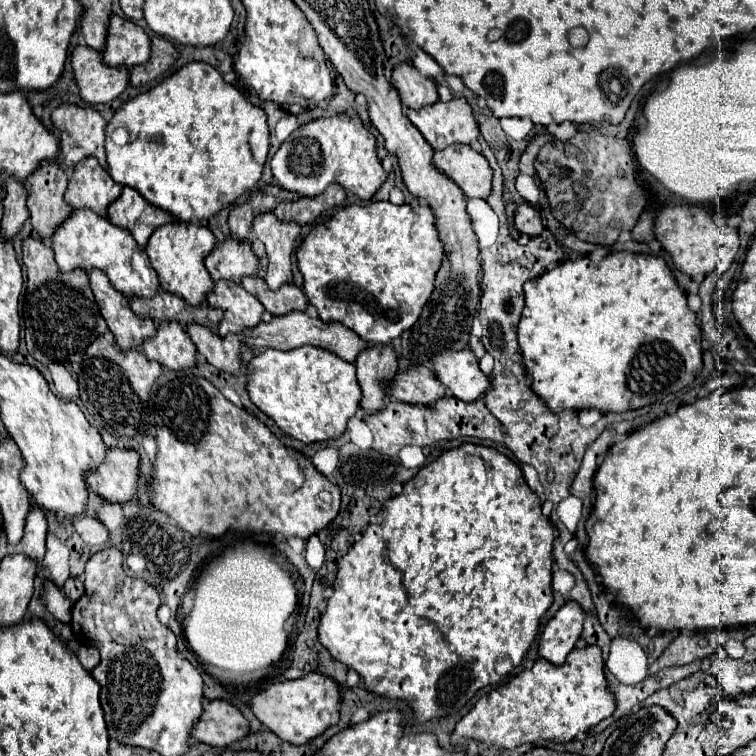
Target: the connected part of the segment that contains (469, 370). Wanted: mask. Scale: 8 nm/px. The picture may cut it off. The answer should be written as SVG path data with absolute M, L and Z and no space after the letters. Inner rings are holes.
M448 350L432 358L432 372L452 396L472 402L490 390L490 380L480 372L472 350Z

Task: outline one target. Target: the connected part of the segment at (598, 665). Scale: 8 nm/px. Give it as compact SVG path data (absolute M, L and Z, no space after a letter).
M598 646L574 648L562 666L554 666L538 658L532 670L520 672L510 682L502 684L500 688L492 690L488 696L480 698L476 706L456 724L450 742L452 746L462 746L462 740L478 740L502 750L510 750L522 744L532 744L536 740L548 740L556 744L570 742L580 732L586 732L592 726L596 726L600 720L608 718L614 712L614 708L616 708L614 696L608 692L608 684L604 678L604 662L602 662L600 648Z

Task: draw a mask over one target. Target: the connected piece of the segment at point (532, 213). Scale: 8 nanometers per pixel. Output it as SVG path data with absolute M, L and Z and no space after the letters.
M520 204L514 212L514 226L520 234L526 234L526 236L540 236L544 226L542 226L542 220L540 220L540 212L532 206L532 204Z

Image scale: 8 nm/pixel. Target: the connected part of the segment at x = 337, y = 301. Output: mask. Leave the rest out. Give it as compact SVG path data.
M366 202L338 208L328 220L316 224L296 248L296 264L304 276L304 294L318 310L320 320L340 322L368 344L390 344L416 322L434 290L434 276L442 258L444 248L438 240L434 214L422 202L402 206Z

